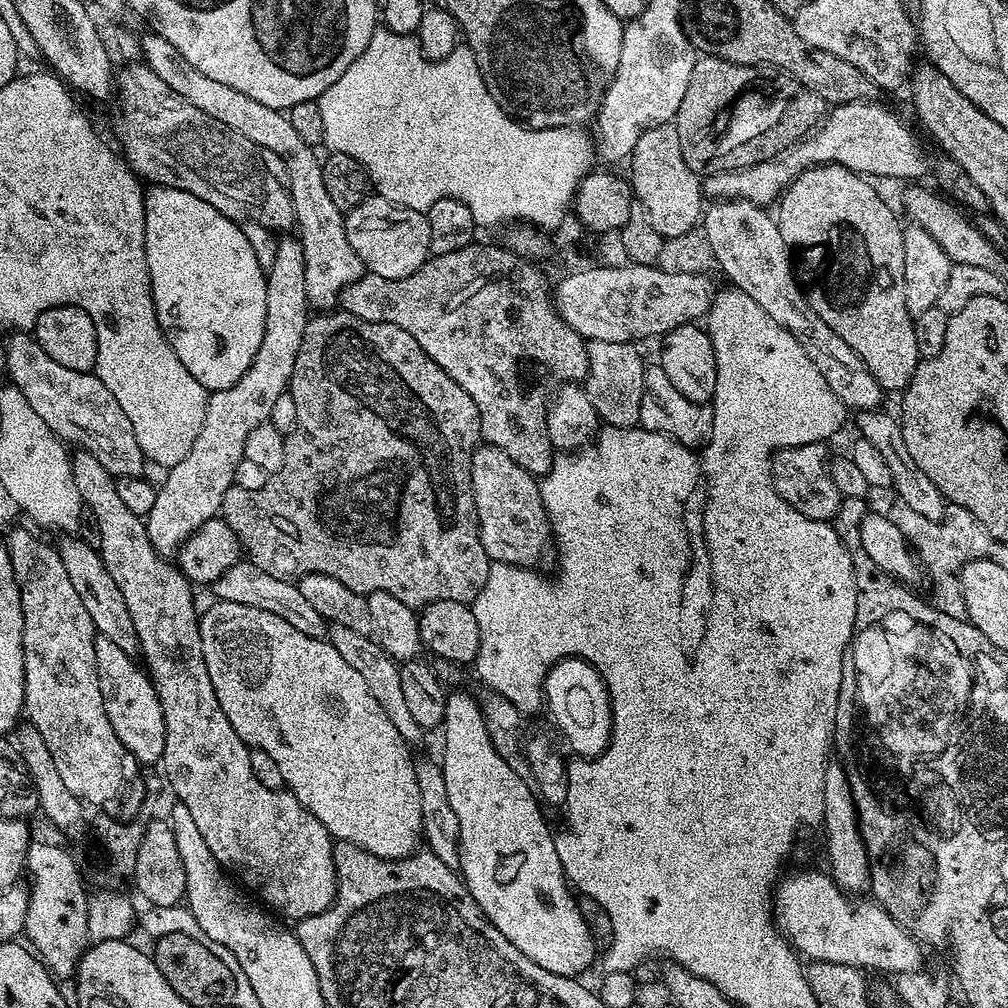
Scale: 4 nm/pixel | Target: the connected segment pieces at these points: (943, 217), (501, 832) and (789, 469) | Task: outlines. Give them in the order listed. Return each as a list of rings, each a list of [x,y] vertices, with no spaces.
[[[912,186],[904,196],[904,208],[915,227],[926,230],[942,250],[952,259],[953,264],[965,264],[966,266],[982,266],[991,272],[1003,269],[1004,260],[1000,257],[997,245],[989,240],[975,223],[967,220],[969,217],[955,203],[946,199],[935,191],[927,192],[924,186]]]
[[[468,692],[447,693],[448,701],[444,711],[444,723],[442,733],[444,732],[444,760],[442,767],[444,777],[446,778],[446,794],[450,798],[450,807],[454,810],[454,818],[458,818],[458,834],[460,835],[460,867],[459,875],[468,888],[468,893],[474,898],[474,902],[484,911],[485,916],[501,934],[508,939],[526,958],[538,962],[542,970],[550,970],[550,974],[562,974],[563,976],[579,977],[579,972],[584,972],[592,964],[592,959],[596,956],[597,941],[593,940],[590,930],[580,913],[580,905],[573,889],[570,887],[562,870],[562,862],[558,858],[556,849],[556,838],[553,829],[548,829],[548,824],[544,821],[545,809],[541,803],[536,800],[530,786],[516,773],[502,754],[495,749],[494,742],[491,741],[490,731],[487,730],[486,722],[483,720],[483,710],[481,701],[475,696],[472,697]]]
[[[797,443],[791,448],[779,448],[772,456],[772,484],[787,504],[806,518],[831,521],[840,508],[842,497],[830,471],[827,443]]]

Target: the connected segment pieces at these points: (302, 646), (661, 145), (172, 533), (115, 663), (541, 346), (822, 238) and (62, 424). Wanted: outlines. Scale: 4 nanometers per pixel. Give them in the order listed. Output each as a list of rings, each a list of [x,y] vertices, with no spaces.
[[[216,600],[205,612],[203,609],[200,616],[200,641],[202,658],[210,674],[210,686],[214,686],[214,694],[218,694],[218,706],[222,706],[222,714],[230,718],[230,726],[234,726],[238,738],[242,738],[249,749],[261,748],[266,754],[270,754],[270,758],[274,758],[278,770],[282,770],[287,791],[292,792],[294,798],[298,798],[298,802],[306,806],[306,810],[310,810],[310,814],[314,814],[318,822],[322,822],[322,826],[326,826],[333,841],[345,840],[383,860],[400,860],[417,851],[422,840],[422,798],[418,798],[413,749],[408,741],[402,738],[402,734],[398,734],[394,722],[386,718],[386,710],[378,706],[374,694],[366,690],[366,681],[342,659],[342,654],[338,654],[338,650],[334,650],[334,646],[327,639],[302,634],[302,630],[294,630],[290,622],[278,618],[278,614],[270,614],[270,610],[258,610],[258,606],[242,606],[238,602]]]
[[[675,123],[658,124],[647,128],[638,138],[632,155],[632,194],[635,203],[648,215],[650,226],[665,238],[695,229],[701,223],[706,207],[706,196],[702,191],[702,180],[686,166],[682,158],[682,146],[678,142]]]
[[[281,239],[277,243],[274,262],[266,275],[266,326],[262,346],[258,346],[254,362],[234,386],[209,395],[206,418],[202,421],[202,430],[198,430],[198,438],[194,438],[194,446],[190,446],[190,454],[167,469],[165,476],[168,477],[164,485],[159,485],[154,507],[146,517],[148,537],[159,556],[175,557],[186,538],[219,513],[226,490],[236,483],[236,471],[244,460],[246,437],[254,426],[271,417],[274,402],[278,402],[292,381],[294,358],[298,358],[298,346],[302,346],[302,334],[306,334],[306,322],[310,318],[304,251],[299,239]]]
[[[102,635],[96,637],[94,658],[98,666],[102,706],[106,706],[106,718],[110,718],[114,734],[118,734],[118,742],[122,742],[129,756],[136,759],[137,765],[159,765],[164,759],[166,726],[156,687],[147,671],[133,657],[128,656],[126,650],[121,650],[115,642],[110,642],[110,638]]]
[[[473,242],[467,244],[462,250],[454,250],[450,254],[441,256],[432,256],[421,268],[414,270],[414,274],[410,274],[406,278],[382,278],[365,274],[344,288],[340,293],[338,304],[343,311],[349,312],[354,318],[362,318],[366,322],[393,324],[406,330],[406,334],[410,334],[410,338],[414,338],[414,342],[418,342],[418,346],[422,346],[424,353],[434,362],[438,362],[438,366],[442,366],[442,370],[446,370],[446,374],[450,374],[450,378],[454,378],[454,382],[458,386],[462,386],[462,390],[466,390],[466,394],[470,394],[470,398],[474,398],[474,406],[478,406],[480,434],[483,443],[492,444],[498,450],[502,450],[502,454],[507,454],[515,464],[522,466],[522,470],[539,478],[551,470],[554,459],[554,449],[546,426],[550,396],[549,393],[539,392],[540,383],[547,376],[553,376],[556,382],[583,381],[588,374],[588,359],[586,358],[588,346],[584,337],[579,336],[574,330],[570,330],[570,326],[566,326],[564,319],[557,314],[553,297],[550,295],[550,280],[548,284],[547,278],[532,265],[535,263],[531,259],[522,257],[499,243],[496,243],[497,245],[480,243]]]
[[[818,164],[815,168],[808,168],[800,173],[784,189],[778,200],[780,209],[774,212],[774,219],[782,234],[782,242],[786,242],[789,249],[794,253],[796,278],[799,280],[801,288],[804,289],[804,296],[807,298],[809,306],[814,310],[814,314],[818,314],[818,318],[822,318],[822,322],[826,322],[826,326],[830,326],[830,330],[834,330],[834,334],[838,334],[838,338],[842,338],[842,342],[846,342],[846,346],[850,346],[850,350],[854,350],[854,354],[858,354],[858,358],[862,358],[866,370],[870,370],[870,374],[874,374],[878,386],[884,389],[885,393],[896,392],[896,394],[900,394],[908,387],[910,378],[920,364],[922,357],[918,350],[918,341],[914,338],[914,326],[912,325],[914,318],[906,310],[904,228],[902,223],[900,224],[899,218],[888,209],[887,202],[876,193],[876,188],[872,184],[875,183],[871,179],[861,176],[858,172],[852,172],[848,168],[843,168],[840,164]]]
[[[16,330],[7,337],[8,345],[4,348],[4,366],[8,370],[11,387],[17,388],[24,395],[26,402],[34,409],[34,414],[38,414],[46,426],[58,435],[60,440],[75,446],[77,449],[94,454],[102,466],[111,476],[139,476],[145,470],[146,461],[142,450],[138,446],[138,434],[134,434],[134,426],[130,426],[130,418],[118,406],[118,398],[110,394],[95,371],[79,372],[78,370],[66,370],[66,366],[58,366],[42,346],[27,331]]]

